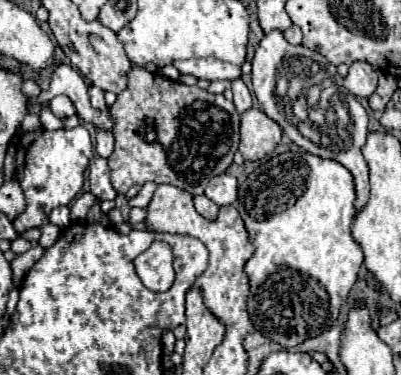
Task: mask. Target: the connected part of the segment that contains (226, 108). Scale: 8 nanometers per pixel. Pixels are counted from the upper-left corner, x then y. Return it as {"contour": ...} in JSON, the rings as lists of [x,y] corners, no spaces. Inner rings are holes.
{"contour":[[[132,67],[128,73],[128,89],[122,91],[116,103],[110,107],[114,117],[114,137],[116,147],[108,157],[110,181],[112,187],[126,195],[132,185],[144,185],[146,181],[168,183],[182,191],[188,191],[192,197],[202,195],[208,181],[224,173],[234,161],[234,153],[240,143],[240,115],[232,101],[226,101],[224,95],[212,95],[200,87],[180,85],[162,75],[148,73],[142,67]]]}

